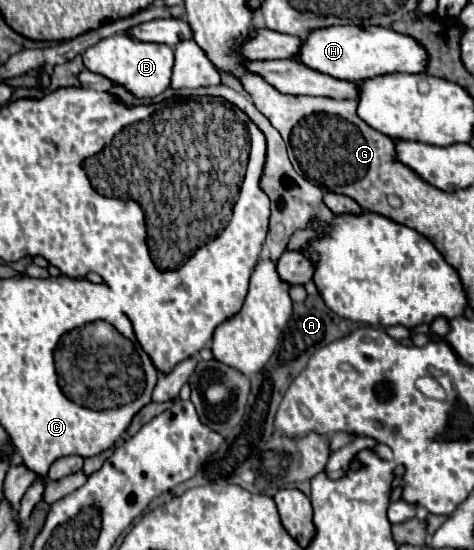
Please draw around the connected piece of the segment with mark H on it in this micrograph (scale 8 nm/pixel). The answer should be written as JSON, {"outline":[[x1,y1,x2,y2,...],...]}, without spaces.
{"outline":[[327,26,327,28,311,30,303,38,295,58,311,70,347,82,361,82,365,78,393,74,393,72,419,74,421,62,425,62,425,54,421,54,421,46,417,46,413,38,405,38,403,34,397,34,391,28,383,28,383,26,367,26,367,28]]}

